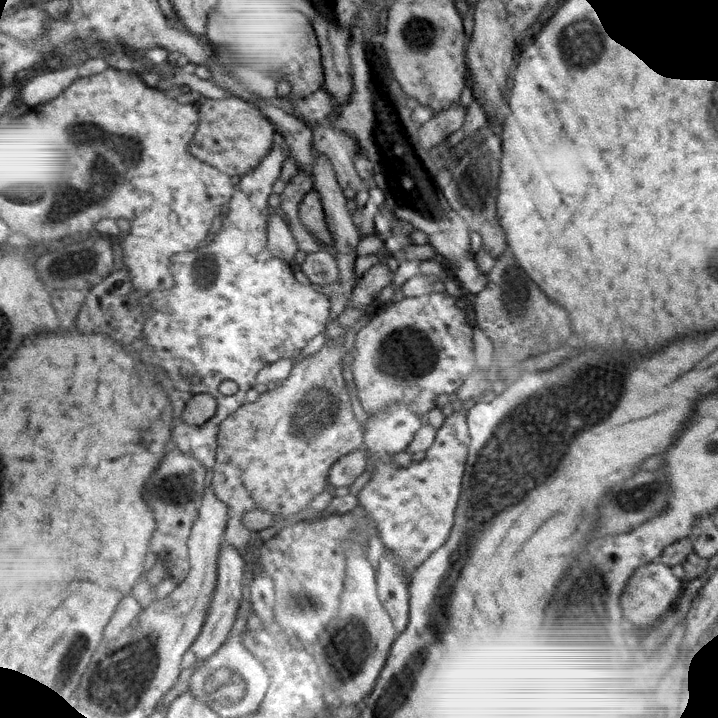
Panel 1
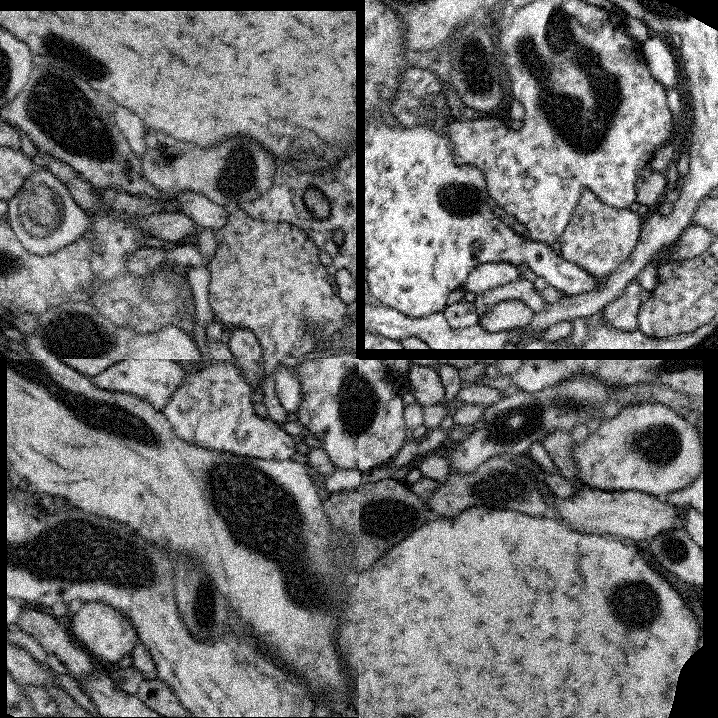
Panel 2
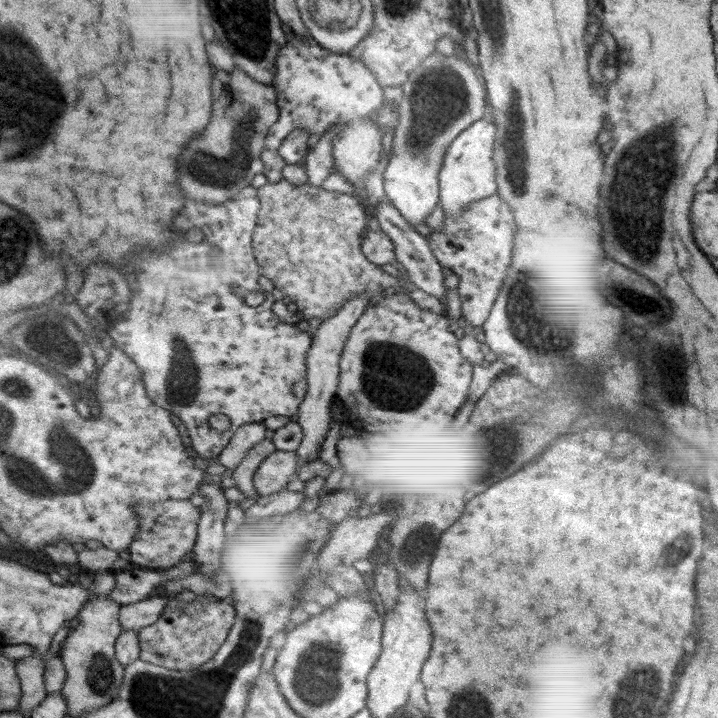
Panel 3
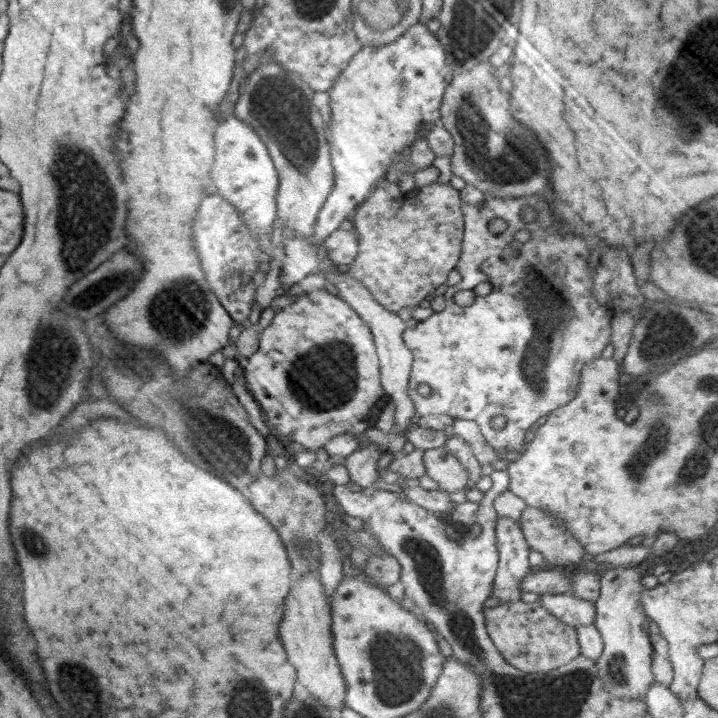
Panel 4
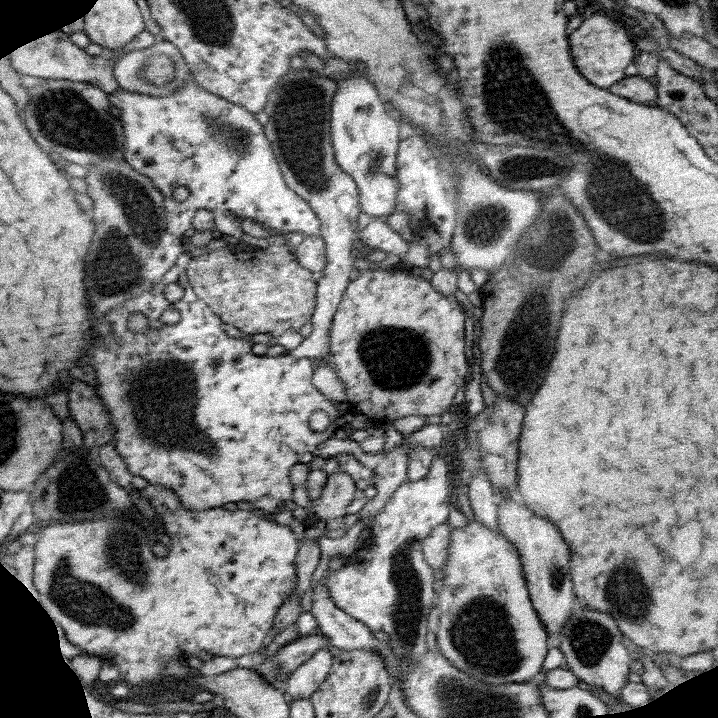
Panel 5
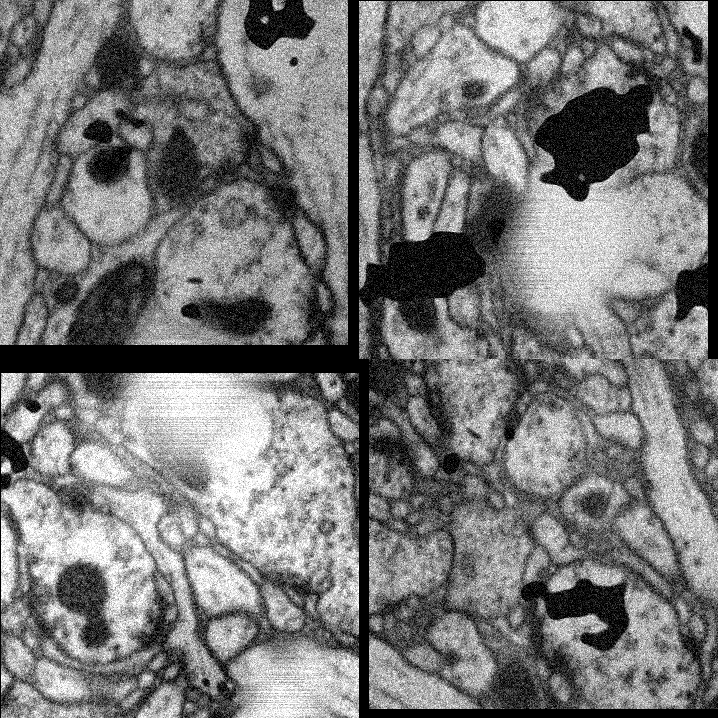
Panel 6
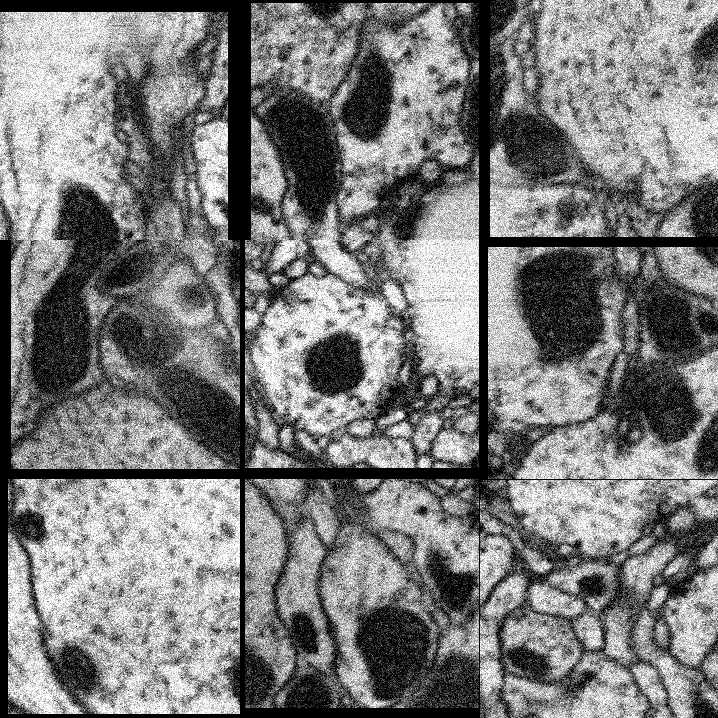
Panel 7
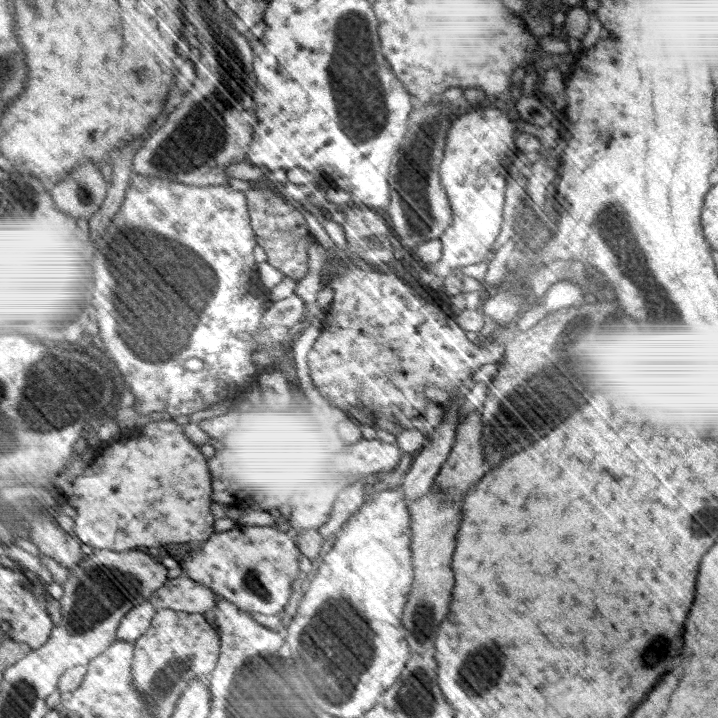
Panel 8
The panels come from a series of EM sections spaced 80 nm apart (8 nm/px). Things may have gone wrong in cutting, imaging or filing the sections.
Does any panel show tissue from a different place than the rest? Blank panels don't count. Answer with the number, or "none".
6

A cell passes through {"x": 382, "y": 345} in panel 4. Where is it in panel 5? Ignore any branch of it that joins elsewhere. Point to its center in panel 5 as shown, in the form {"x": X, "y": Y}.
{"x": 297, "y": 109}

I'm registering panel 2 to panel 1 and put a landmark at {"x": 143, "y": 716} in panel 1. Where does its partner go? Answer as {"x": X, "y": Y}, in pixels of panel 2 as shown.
{"x": 16, "y": 127}

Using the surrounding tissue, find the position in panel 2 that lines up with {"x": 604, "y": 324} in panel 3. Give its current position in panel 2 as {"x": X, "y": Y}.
{"x": 237, "y": 570}

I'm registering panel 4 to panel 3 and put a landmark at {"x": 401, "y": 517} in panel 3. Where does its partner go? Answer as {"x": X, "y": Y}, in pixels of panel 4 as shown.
{"x": 316, "y": 517}

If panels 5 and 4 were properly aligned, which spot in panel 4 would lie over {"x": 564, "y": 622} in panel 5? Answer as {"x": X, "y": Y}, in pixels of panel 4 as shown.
{"x": 317, "y": 691}

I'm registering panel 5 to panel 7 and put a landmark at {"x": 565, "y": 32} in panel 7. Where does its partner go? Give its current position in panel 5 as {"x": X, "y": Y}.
{"x": 24, "y": 181}

